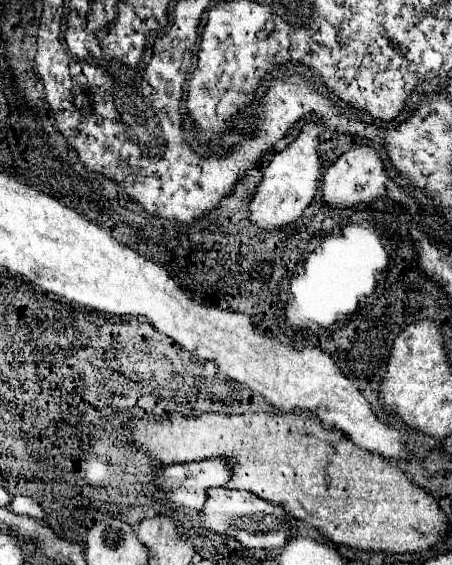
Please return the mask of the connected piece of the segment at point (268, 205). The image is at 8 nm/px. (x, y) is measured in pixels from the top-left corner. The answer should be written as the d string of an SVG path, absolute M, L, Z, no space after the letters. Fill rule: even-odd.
M317 124L303 126L301 134L285 150L277 152L267 168L263 168L263 178L257 186L253 200L249 202L249 220L259 230L265 230L265 232L281 230L283 226L295 222L313 200L319 178L323 174L321 158L317 154L319 134L321 134L321 128Z

